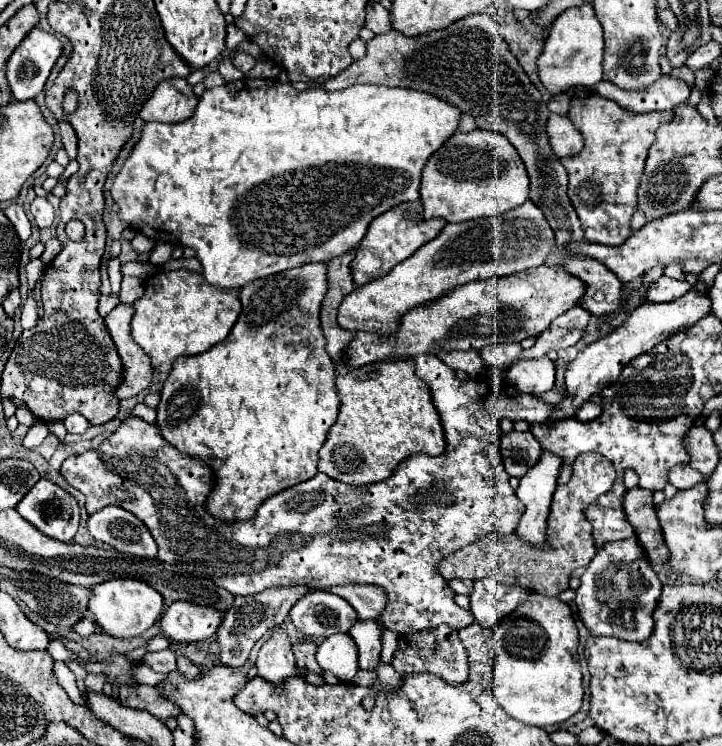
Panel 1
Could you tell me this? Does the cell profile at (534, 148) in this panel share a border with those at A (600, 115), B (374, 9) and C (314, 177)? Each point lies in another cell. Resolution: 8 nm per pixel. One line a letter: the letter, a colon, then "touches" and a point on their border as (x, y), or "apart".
A: touches (570, 201)
B: touches (383, 33)
C: touches (396, 86)

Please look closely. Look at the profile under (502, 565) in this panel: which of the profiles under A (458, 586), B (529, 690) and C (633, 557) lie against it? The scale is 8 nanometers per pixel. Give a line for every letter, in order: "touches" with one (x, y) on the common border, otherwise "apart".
A: touches (462, 579)
B: touches (547, 595)
C: touches (592, 559)

